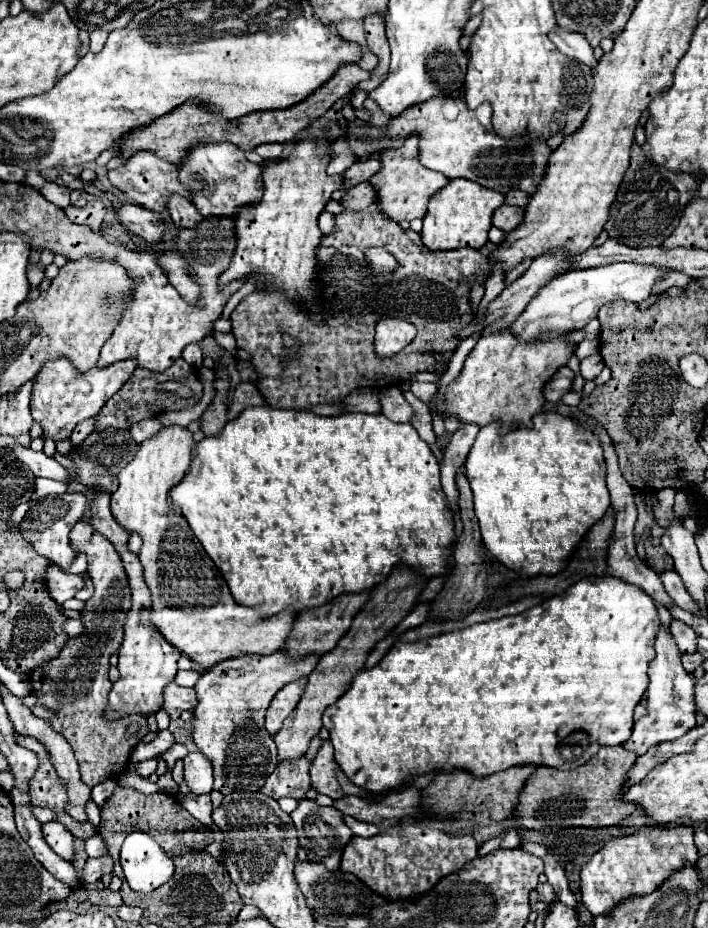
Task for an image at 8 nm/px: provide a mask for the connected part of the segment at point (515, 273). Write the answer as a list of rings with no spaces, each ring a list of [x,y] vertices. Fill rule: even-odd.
[[[526,258],[526,260],[524,260],[524,262],[521,262],[521,264],[516,266],[516,268],[514,268],[514,270],[508,272],[508,274],[505,274],[504,275],[504,284],[506,284],[506,286],[507,286],[508,284],[511,284],[512,282],[514,282],[514,280],[516,280],[516,278],[520,277],[529,268],[532,261],[533,261],[533,259]]]

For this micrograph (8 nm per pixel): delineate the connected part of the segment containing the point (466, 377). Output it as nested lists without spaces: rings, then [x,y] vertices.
[[[508,328],[496,334],[486,332],[468,354],[460,376],[448,386],[438,388],[430,408],[442,418],[456,416],[458,420],[480,428],[492,422],[500,422],[504,432],[528,426],[532,416],[544,406],[544,382],[548,382],[548,378],[566,364],[574,348],[576,344],[568,344],[566,336],[558,336],[550,342],[520,344]]]

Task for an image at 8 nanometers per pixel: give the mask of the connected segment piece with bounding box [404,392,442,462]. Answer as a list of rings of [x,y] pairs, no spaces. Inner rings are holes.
[[[404,392],[404,398],[408,398],[412,410],[414,410],[414,416],[410,418],[410,424],[416,428],[416,432],[420,434],[420,438],[424,438],[424,442],[432,448],[436,460],[440,462],[442,460],[442,452],[440,452],[440,446],[436,446],[436,434],[432,430],[432,416],[430,416],[430,408],[420,402],[412,392]]]

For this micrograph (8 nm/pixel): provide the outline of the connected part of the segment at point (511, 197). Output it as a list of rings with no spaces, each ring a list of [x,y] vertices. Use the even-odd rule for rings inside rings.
[[[514,190],[514,192],[508,192],[506,194],[506,204],[514,204],[514,206],[520,206],[524,208],[528,204],[528,194],[526,192],[520,192],[520,190]]]

